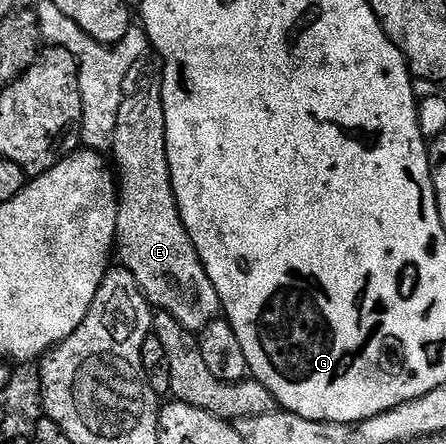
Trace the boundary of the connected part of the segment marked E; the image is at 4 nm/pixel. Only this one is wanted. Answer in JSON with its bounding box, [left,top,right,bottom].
[111,54,223,334]

